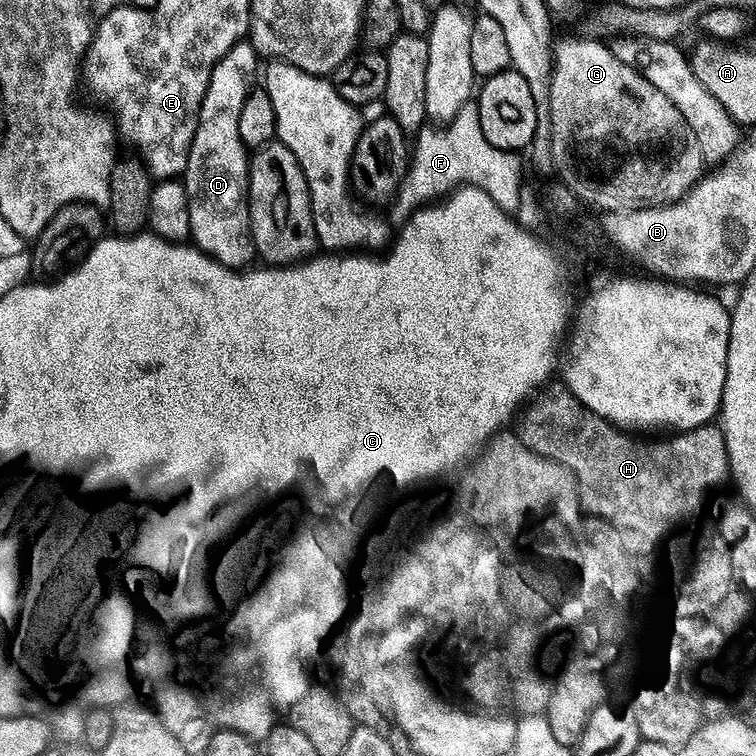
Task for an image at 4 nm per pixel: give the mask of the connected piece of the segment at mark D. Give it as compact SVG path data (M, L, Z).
M237 42L212 67L206 94L200 103L190 158L184 167L182 183L188 195L190 240L212 260L227 268L243 269L254 260L252 231L248 225L249 149L238 134L242 102L258 80L258 57L250 42Z

